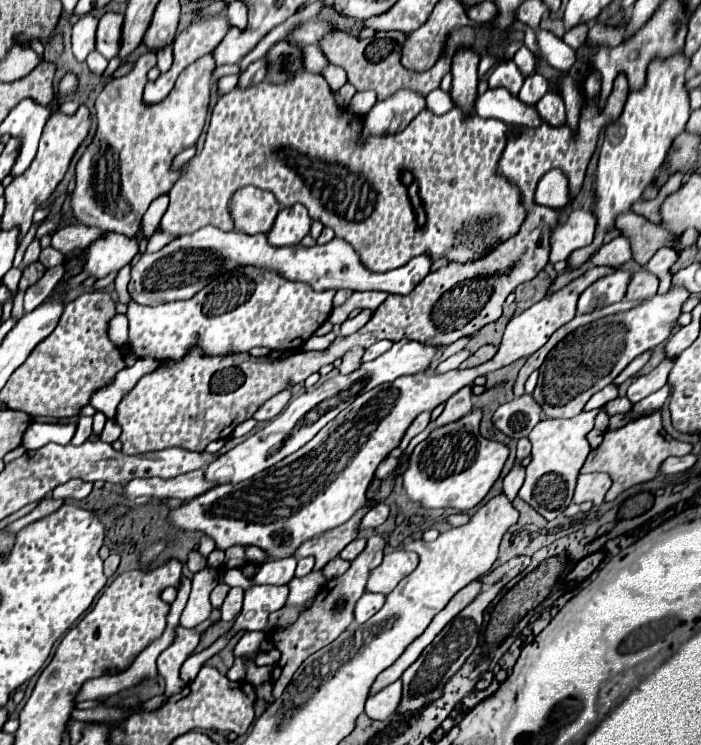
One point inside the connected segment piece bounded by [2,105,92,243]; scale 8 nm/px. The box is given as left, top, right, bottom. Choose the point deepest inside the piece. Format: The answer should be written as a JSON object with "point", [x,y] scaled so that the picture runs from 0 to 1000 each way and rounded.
{"point":[90,181]}

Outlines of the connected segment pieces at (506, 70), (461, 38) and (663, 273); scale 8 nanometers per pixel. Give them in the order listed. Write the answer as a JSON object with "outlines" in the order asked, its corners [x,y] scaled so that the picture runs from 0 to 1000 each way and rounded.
{"outlines":[[[[719,79],[699,95],[699,103],[696,103],[699,119],[719,117],[730,128],[739,128],[749,105],[730,85],[733,85],[730,79]]],[[[659,36],[656,42],[645,44],[636,55],[636,71],[628,77],[625,87],[619,87],[616,93],[605,95],[605,98],[591,98],[591,95],[582,95],[573,90],[571,85],[571,63],[559,55],[559,52],[508,52],[496,44],[471,44],[465,50],[456,52],[456,66],[459,71],[465,74],[465,79],[474,85],[474,87],[482,87],[494,95],[496,101],[496,111],[502,111],[508,117],[508,122],[522,122],[522,119],[531,119],[536,122],[539,133],[551,133],[556,130],[559,125],[565,125],[568,119],[591,119],[602,128],[611,128],[613,122],[625,119],[628,117],[628,106],[633,103],[636,95],[642,95],[642,85],[645,85],[645,74],[653,63],[659,60],[673,60],[679,63],[682,68],[690,68],[693,58],[708,58],[716,52],[716,44],[708,44],[702,47],[699,52],[690,52],[685,50],[685,44],[673,36]]],[[[942,334],[927,350],[924,350],[924,364],[942,372],[942,393],[950,393],[956,388],[956,361],[964,353],[967,342],[959,334]]]]}

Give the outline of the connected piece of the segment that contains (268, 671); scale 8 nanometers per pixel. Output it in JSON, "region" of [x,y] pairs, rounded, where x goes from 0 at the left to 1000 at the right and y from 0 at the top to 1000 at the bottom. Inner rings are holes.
{"region":[[[357,887],[351,911],[354,911],[359,919],[371,919],[374,914],[385,911],[385,906],[388,906],[388,895],[365,895],[365,893]]]}

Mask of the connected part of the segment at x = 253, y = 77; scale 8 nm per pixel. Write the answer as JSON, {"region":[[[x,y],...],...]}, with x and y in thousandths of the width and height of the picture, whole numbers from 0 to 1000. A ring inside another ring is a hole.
{"region":[[[368,79],[368,82],[362,82],[362,85],[342,101],[342,111],[340,111],[340,117],[357,117],[357,114],[365,114],[365,111],[377,109],[377,103],[379,103],[379,93],[382,93],[379,79]]]}

